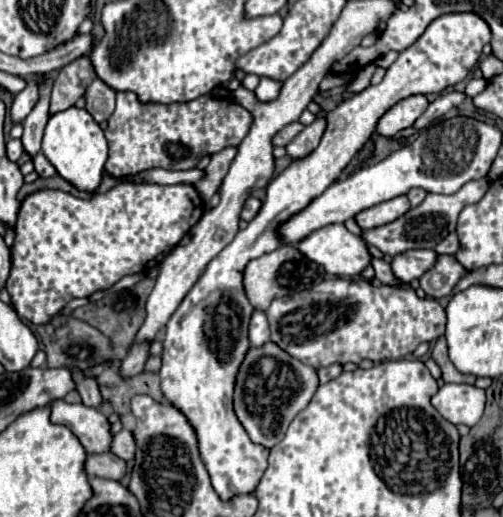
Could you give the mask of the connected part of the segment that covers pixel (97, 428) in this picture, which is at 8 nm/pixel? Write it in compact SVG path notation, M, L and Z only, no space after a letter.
M65 400L51 402L51 422L67 426L83 444L83 448L93 452L107 452L111 446L109 422L105 414L97 408L83 404L69 404Z

